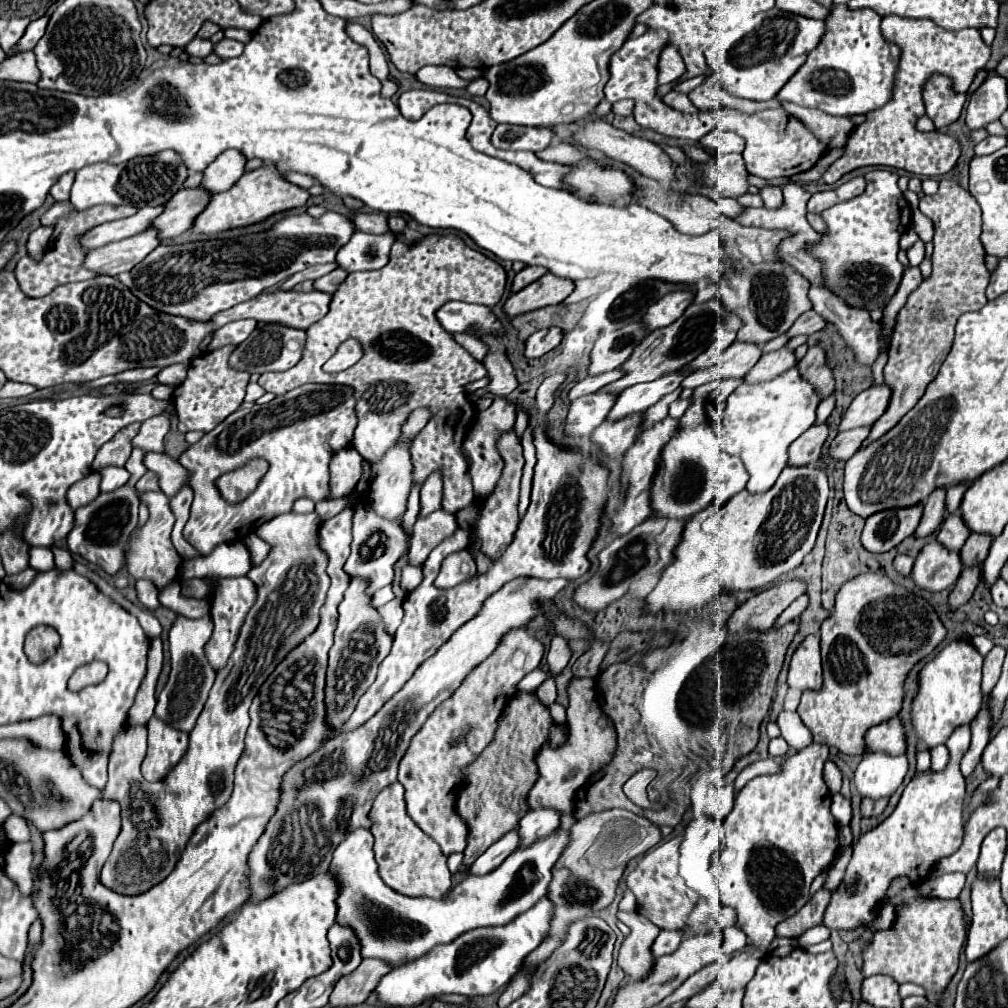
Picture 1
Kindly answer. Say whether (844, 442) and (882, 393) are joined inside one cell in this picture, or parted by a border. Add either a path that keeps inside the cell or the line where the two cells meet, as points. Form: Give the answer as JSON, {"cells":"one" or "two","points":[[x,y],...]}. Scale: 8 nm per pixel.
{"cells":"two","points":[[839,432],[845,432],[848,430],[852,430],[852,428],[859,428],[862,426],[872,426]]}

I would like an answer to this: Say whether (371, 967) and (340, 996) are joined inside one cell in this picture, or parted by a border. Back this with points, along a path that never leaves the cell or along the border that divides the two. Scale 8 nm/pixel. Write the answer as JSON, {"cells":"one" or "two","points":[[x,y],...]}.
{"cells":"one","points":[[353,981]]}

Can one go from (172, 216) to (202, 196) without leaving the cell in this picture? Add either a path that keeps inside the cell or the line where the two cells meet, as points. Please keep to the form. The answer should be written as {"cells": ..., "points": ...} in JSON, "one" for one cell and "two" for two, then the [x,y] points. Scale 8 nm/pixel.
{"cells":"one","points":[[186,203]]}

